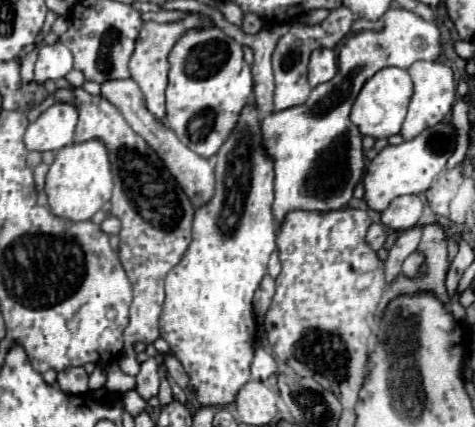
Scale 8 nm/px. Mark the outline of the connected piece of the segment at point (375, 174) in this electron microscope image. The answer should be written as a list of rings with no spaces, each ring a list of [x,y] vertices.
[[[441,122],[433,128],[427,128],[417,138],[405,140],[399,146],[383,148],[371,160],[371,164],[365,168],[365,174],[363,174],[367,206],[371,210],[383,212],[389,206],[389,202],[397,196],[419,196],[421,202],[422,197],[427,200],[425,192],[433,186],[435,178],[445,170],[447,158],[451,156],[453,150],[455,150],[455,130],[451,122]]]

